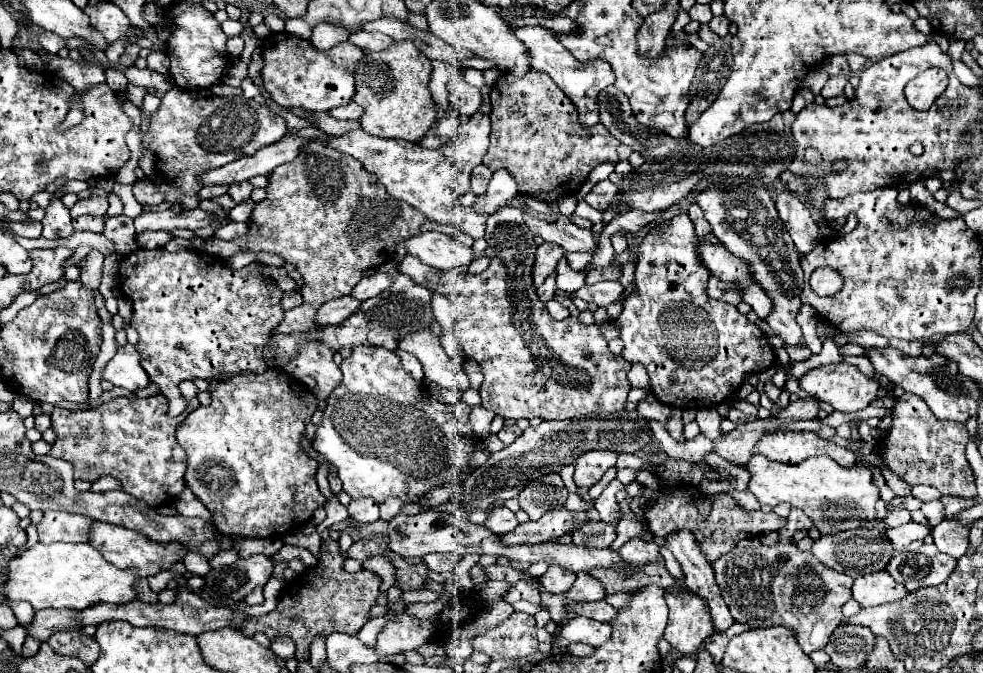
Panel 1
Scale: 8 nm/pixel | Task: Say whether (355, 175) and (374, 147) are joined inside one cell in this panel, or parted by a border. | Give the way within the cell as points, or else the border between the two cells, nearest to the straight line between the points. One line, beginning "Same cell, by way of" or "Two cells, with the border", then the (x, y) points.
Two cells, with the border (322, 140), (331, 149), (358, 159), (367, 171), (377, 175), (379, 181), (386, 187), (388, 194), (404, 201)

